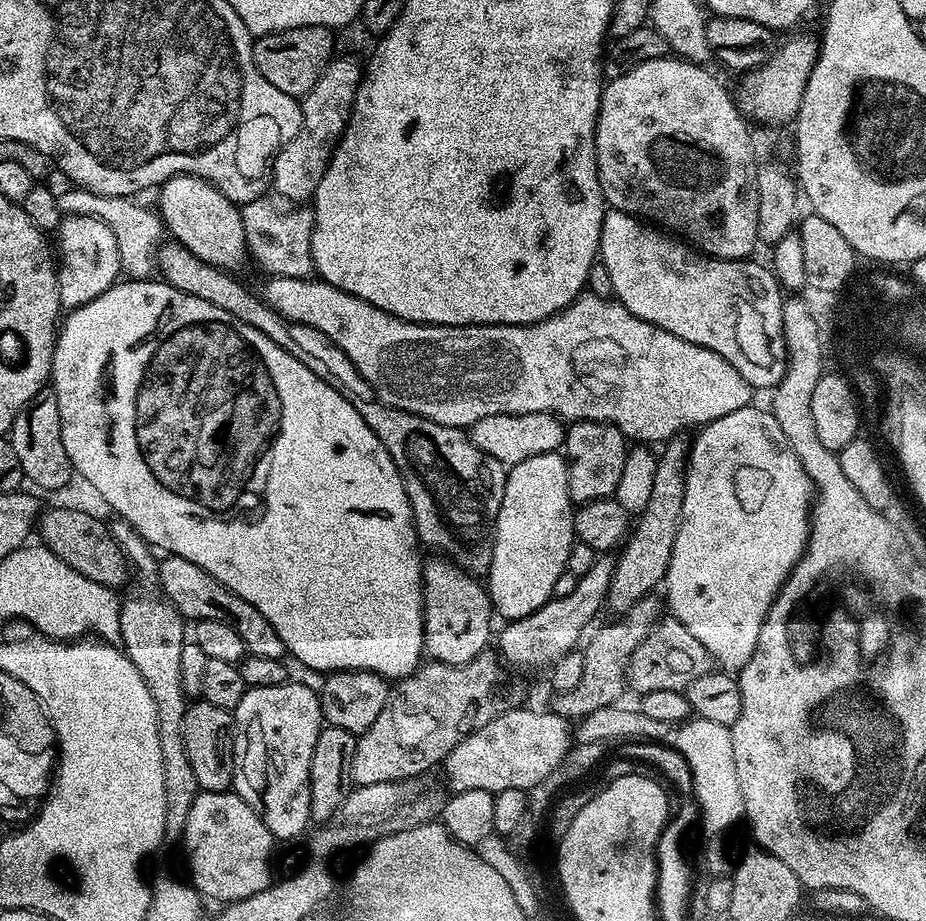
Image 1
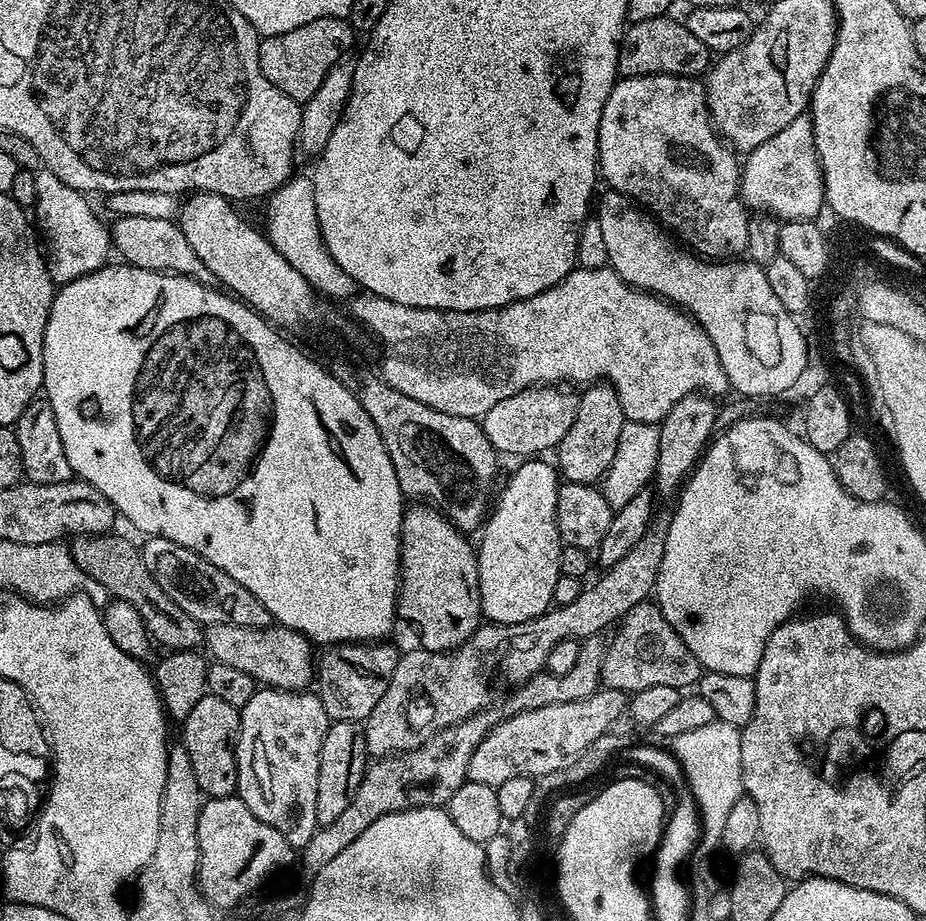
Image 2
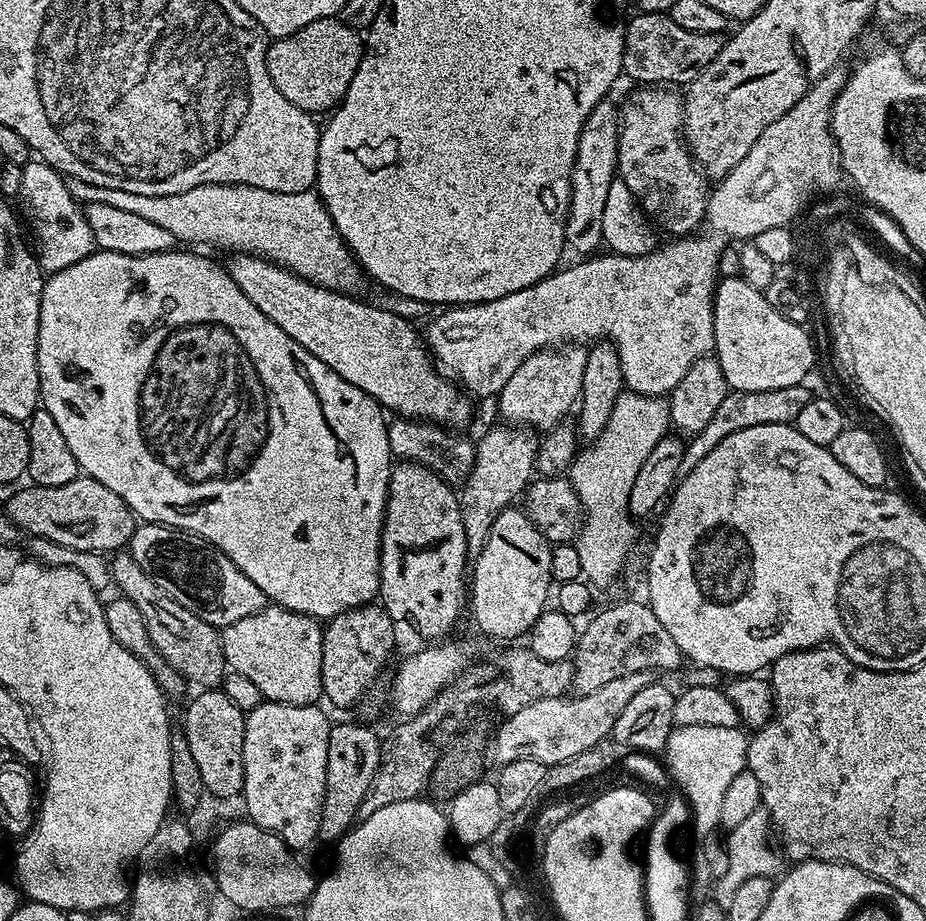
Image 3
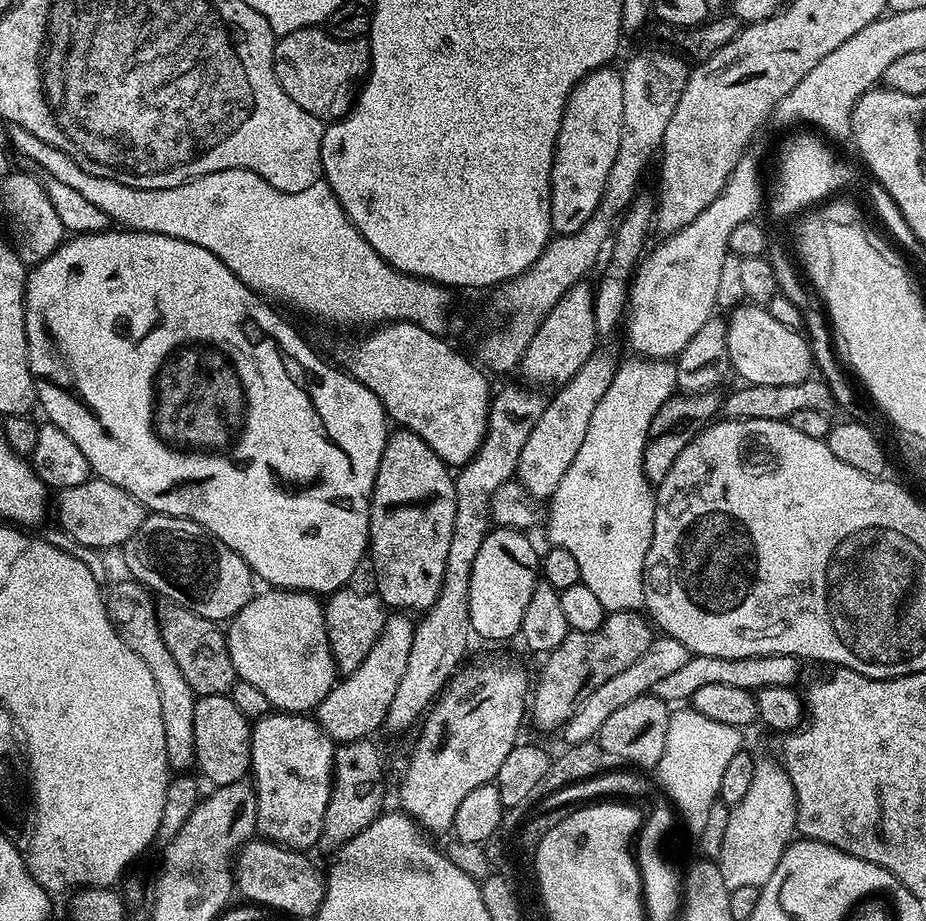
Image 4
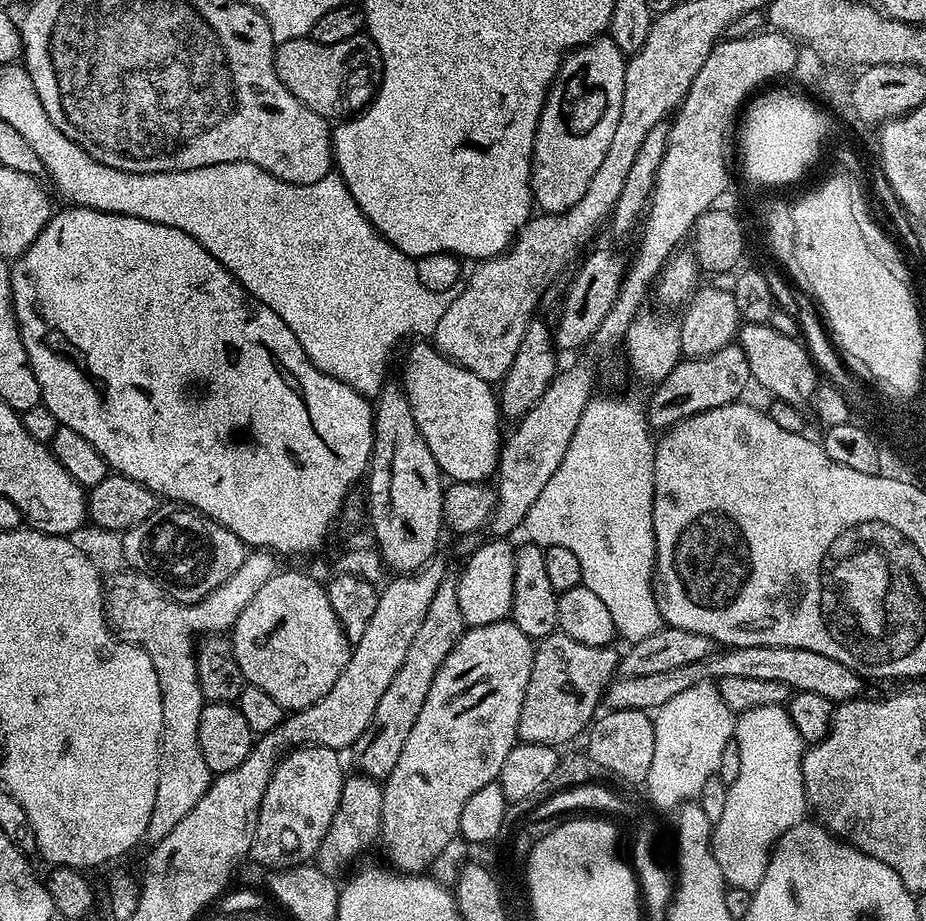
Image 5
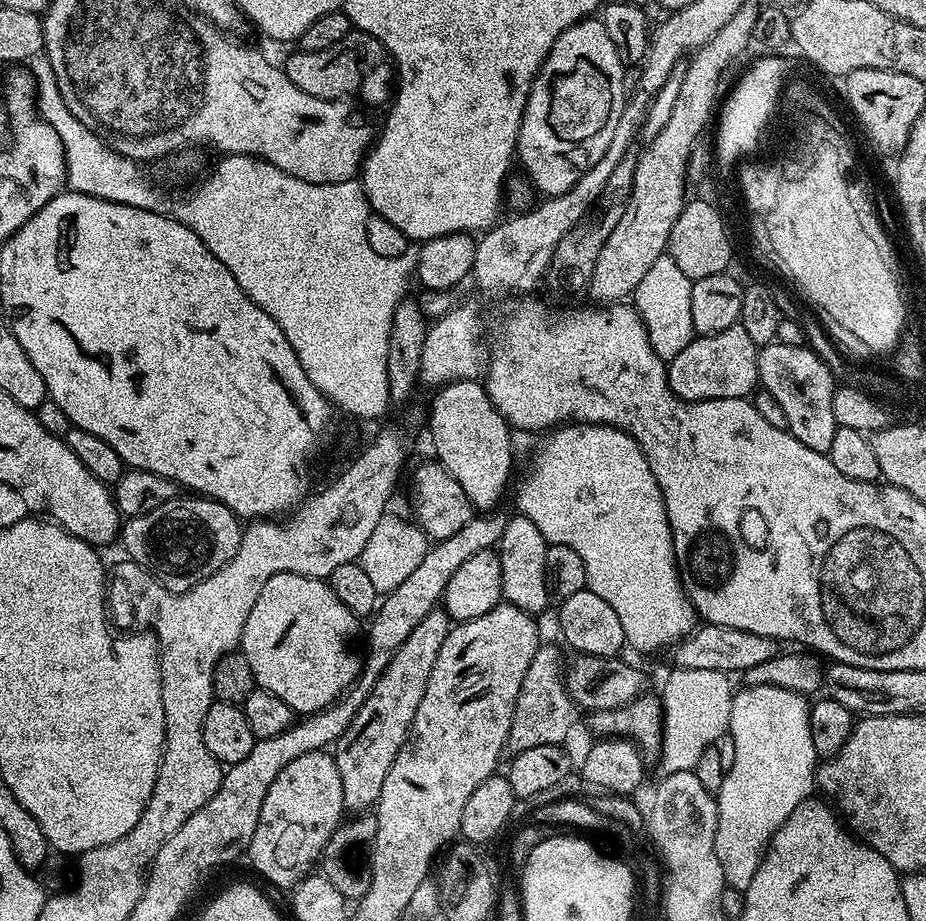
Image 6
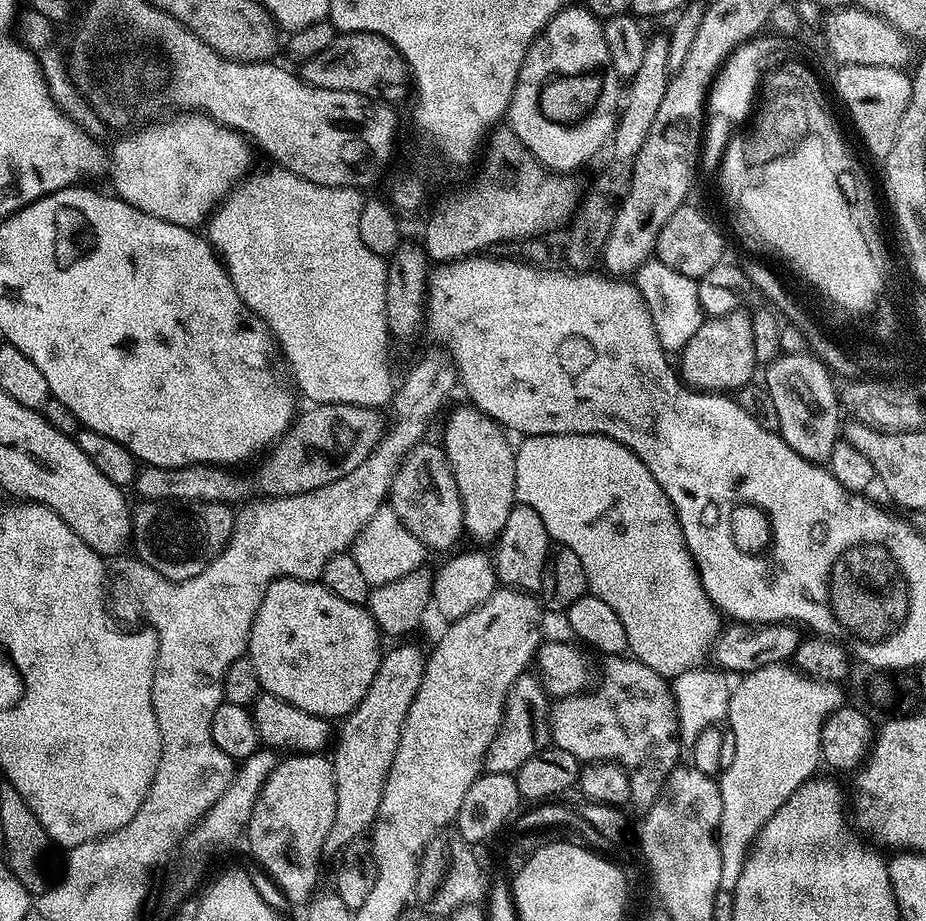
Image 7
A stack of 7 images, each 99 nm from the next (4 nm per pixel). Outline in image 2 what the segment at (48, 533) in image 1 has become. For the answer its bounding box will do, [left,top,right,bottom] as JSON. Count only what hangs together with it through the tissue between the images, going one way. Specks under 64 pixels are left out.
[70,534,204,651]

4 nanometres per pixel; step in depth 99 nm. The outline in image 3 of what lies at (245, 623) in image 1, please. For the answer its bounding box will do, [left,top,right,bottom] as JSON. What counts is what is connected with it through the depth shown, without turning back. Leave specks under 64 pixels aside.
[130,523,266,630]

